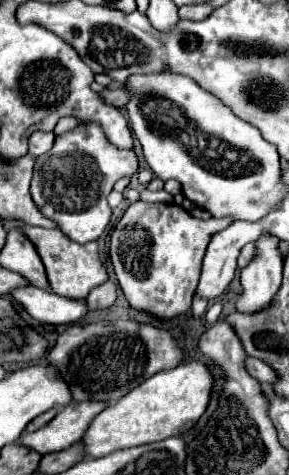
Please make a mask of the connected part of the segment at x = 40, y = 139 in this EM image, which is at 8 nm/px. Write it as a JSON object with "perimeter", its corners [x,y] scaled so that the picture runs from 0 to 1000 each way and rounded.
{"perimeter":[[[118,278],[104,286],[104,324],[118,333],[159,324],[180,312],[180,299],[187,299],[187,282],[180,278]]]}

